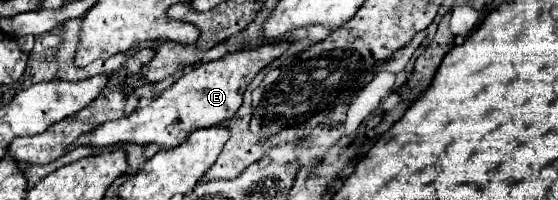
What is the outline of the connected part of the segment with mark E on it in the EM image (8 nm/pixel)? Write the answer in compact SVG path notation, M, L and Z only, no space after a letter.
M272 43L262 45L258 49L246 49L236 53L226 53L216 61L202 63L200 67L192 69L190 73L182 75L172 87L168 87L152 105L136 109L124 119L110 121L100 125L90 133L90 145L94 147L116 147L124 143L138 143L138 145L158 145L158 147L176 147L184 143L192 131L222 125L224 121L232 119L242 105L242 97L250 81L274 59L278 59L290 43Z

